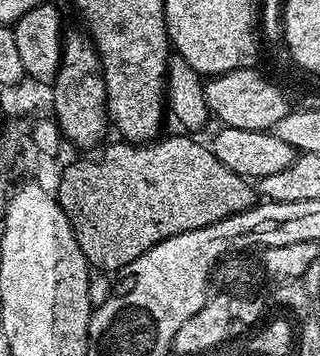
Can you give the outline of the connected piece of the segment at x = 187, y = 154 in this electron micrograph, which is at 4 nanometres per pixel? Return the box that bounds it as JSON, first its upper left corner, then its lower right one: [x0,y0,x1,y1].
[56,135,256,273]

